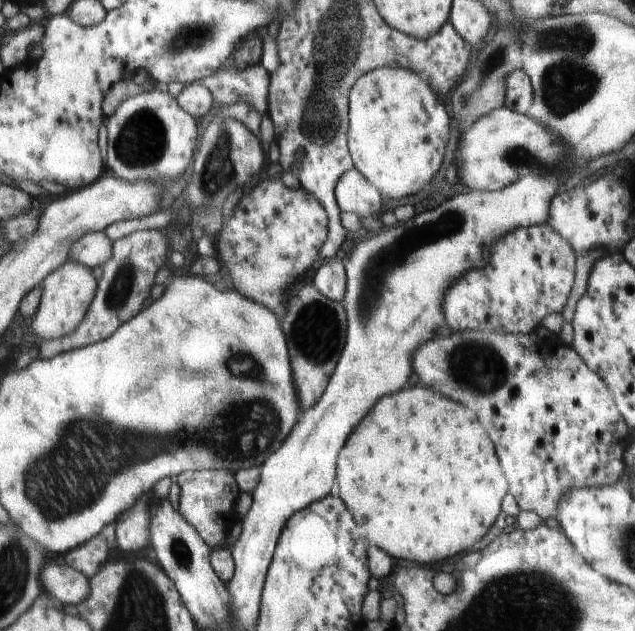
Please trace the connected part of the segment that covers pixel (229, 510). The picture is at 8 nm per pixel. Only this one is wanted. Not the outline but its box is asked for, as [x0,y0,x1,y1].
[176,469,241,552]

